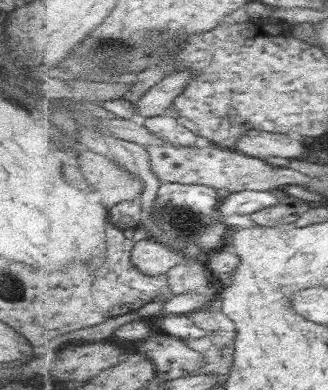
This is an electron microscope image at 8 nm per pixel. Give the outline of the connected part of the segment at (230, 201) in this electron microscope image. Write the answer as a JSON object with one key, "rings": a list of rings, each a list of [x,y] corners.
{"rings":[[[243,190],[235,192],[222,199],[219,210],[222,218],[231,214],[254,214],[269,206],[282,203],[286,198],[278,191]]]}

